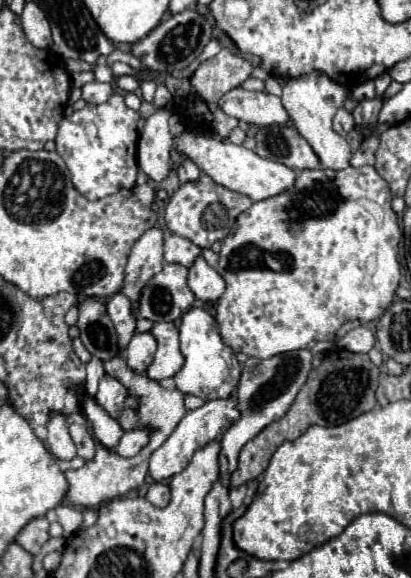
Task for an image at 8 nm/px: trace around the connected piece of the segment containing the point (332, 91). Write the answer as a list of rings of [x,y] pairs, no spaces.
[[[320,71],[302,75],[298,79],[290,79],[284,85],[282,105],[288,111],[288,115],[294,119],[294,125],[300,131],[300,135],[310,143],[310,147],[318,155],[322,169],[344,169],[350,165],[352,149],[350,149],[348,141],[332,129],[332,119],[348,95],[350,95],[350,91],[344,85],[334,83],[328,75],[324,75]]]

